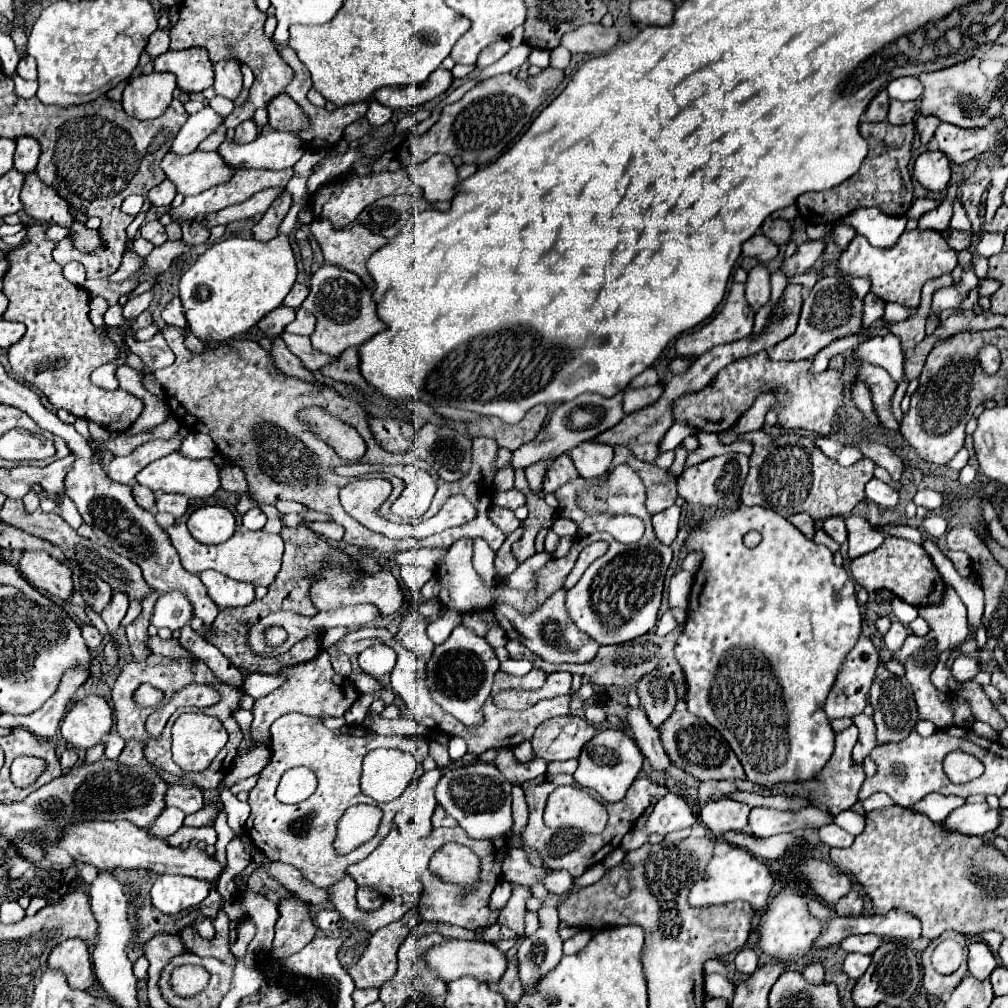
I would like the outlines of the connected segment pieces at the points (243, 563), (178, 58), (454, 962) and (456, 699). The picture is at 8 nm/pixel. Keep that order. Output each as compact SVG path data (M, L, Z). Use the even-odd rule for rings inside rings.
M177 523L173 527L167 529L173 547L177 549L183 567L189 573L201 573L205 569L215 569L231 579L237 581L247 581L251 585L263 585L269 587L273 583L273 579L277 577L279 569L281 569L281 557L283 557L283 539L279 535L267 533L265 529L259 531L235 531L231 539L227 539L225 543L219 545L203 545L199 543L187 529L185 523Z
M205 47L165 51L155 61L155 71L169 71L177 77L177 87L187 93L205 91L213 85L213 63Z
M449 939L433 949L429 949L425 955L425 961L437 971L437 975L445 981L451 983L459 977L471 975L477 981L483 981L487 985L495 985L499 983L501 975L505 975L505 969L509 965L507 955L503 951L499 951L495 945L491 943L481 943L481 941L459 941L459 939Z
M459 625L453 629L451 637L445 643L435 647L433 657L427 663L427 677L433 699L465 727L481 727L481 707L491 693L493 675L497 673L497 669L499 659L495 657L493 647L471 629Z

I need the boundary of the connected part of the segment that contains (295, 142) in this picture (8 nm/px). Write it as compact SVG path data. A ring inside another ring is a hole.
M279 131L261 133L255 141L245 145L225 141L219 147L219 155L229 167L248 169L287 169L293 167L303 153L305 145L297 135Z

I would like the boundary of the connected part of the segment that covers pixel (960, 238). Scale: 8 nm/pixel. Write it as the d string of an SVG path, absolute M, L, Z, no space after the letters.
M943 231L943 239L949 243L951 249L963 251L971 243L971 233L961 233L961 231Z

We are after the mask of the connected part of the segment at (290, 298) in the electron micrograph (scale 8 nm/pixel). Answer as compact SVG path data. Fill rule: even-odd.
M295 283L293 289L289 291L289 295L283 299L283 305L291 307L291 309L297 309L297 307L305 301L307 295L309 295L309 287L305 287L305 285L301 285L301 283Z

